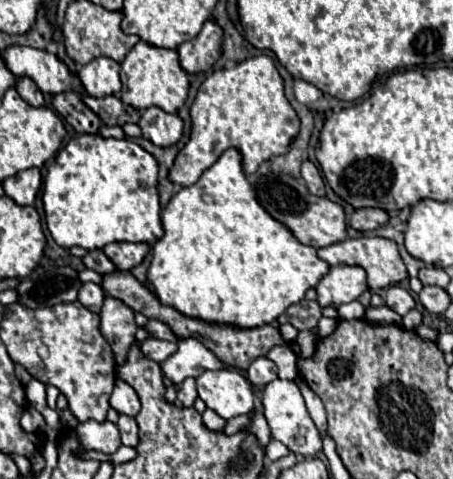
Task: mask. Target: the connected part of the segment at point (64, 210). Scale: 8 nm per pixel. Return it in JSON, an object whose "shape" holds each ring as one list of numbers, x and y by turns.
{"shape":[[78,134,74,136,66,148,62,148,54,160,54,166,46,170,44,176,44,192,42,192,42,202,44,202,44,216,46,216,46,226,54,238,54,242,62,248,72,248,80,246,86,250,94,248,104,248,110,242,156,242,162,238,162,222,160,222,160,202,158,202,158,190,156,190,156,180,158,180,158,162,154,160,152,154,148,154,144,148,140,148,136,142,122,138,100,138,96,134]]}

